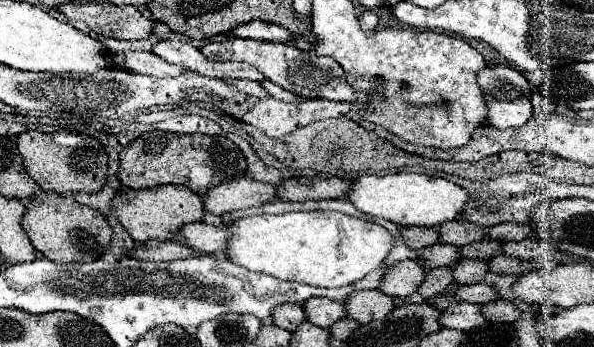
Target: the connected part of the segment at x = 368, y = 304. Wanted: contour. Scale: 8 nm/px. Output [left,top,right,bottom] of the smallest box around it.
[344,290,394,324]

